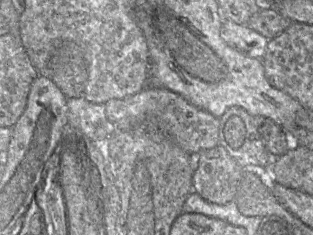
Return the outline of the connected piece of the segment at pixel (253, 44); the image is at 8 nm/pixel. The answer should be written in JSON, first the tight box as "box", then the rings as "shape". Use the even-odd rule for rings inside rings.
{"box":[221,19,269,60],"shape":[[[223,19],[221,38],[231,48],[255,59],[262,60],[269,39],[252,30],[247,25]]]}

